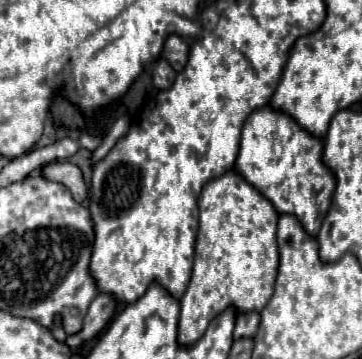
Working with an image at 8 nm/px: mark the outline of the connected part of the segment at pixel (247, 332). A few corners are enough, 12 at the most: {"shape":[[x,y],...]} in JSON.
{"shape":[[241,313],[233,339],[251,339],[259,327],[259,313]]}

